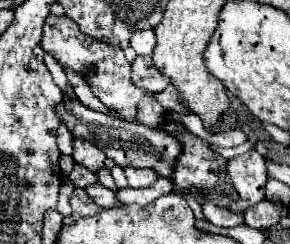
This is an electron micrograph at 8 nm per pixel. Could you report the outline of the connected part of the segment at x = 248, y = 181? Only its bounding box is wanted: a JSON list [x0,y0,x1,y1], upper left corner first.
[228,149,268,211]

